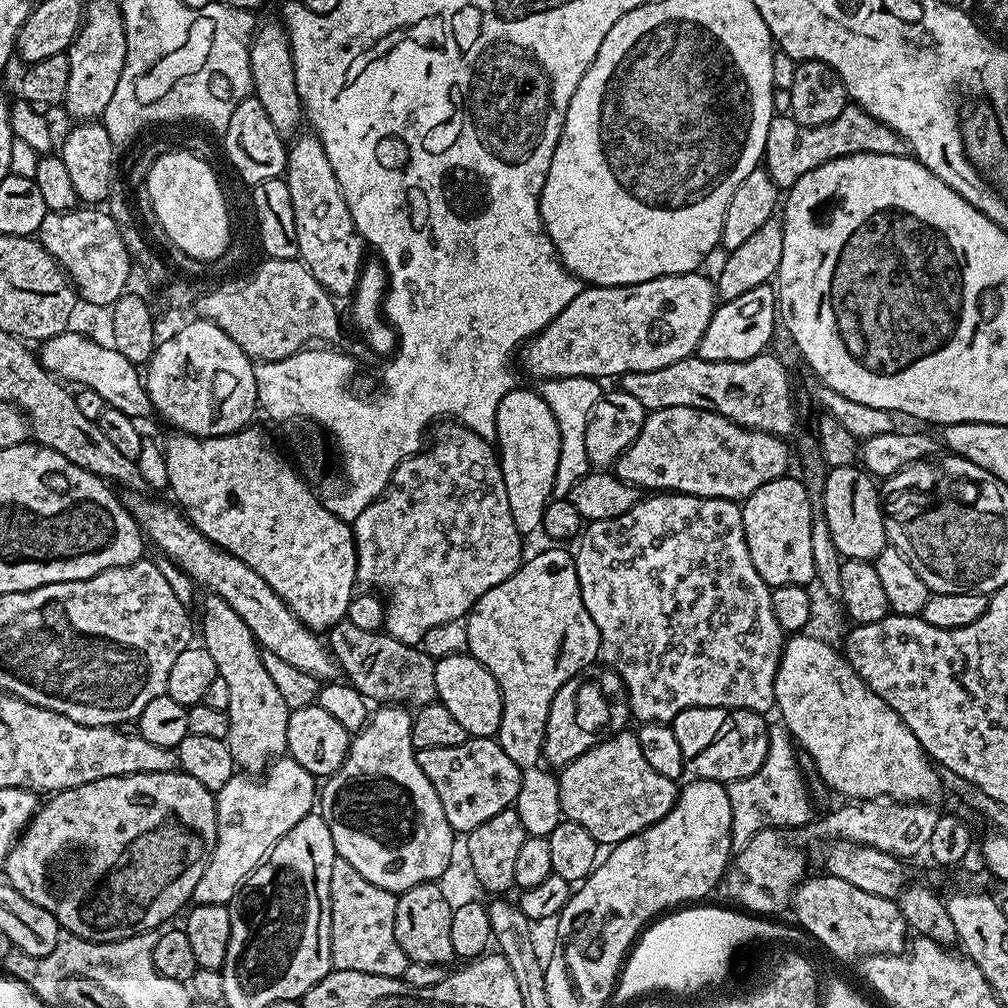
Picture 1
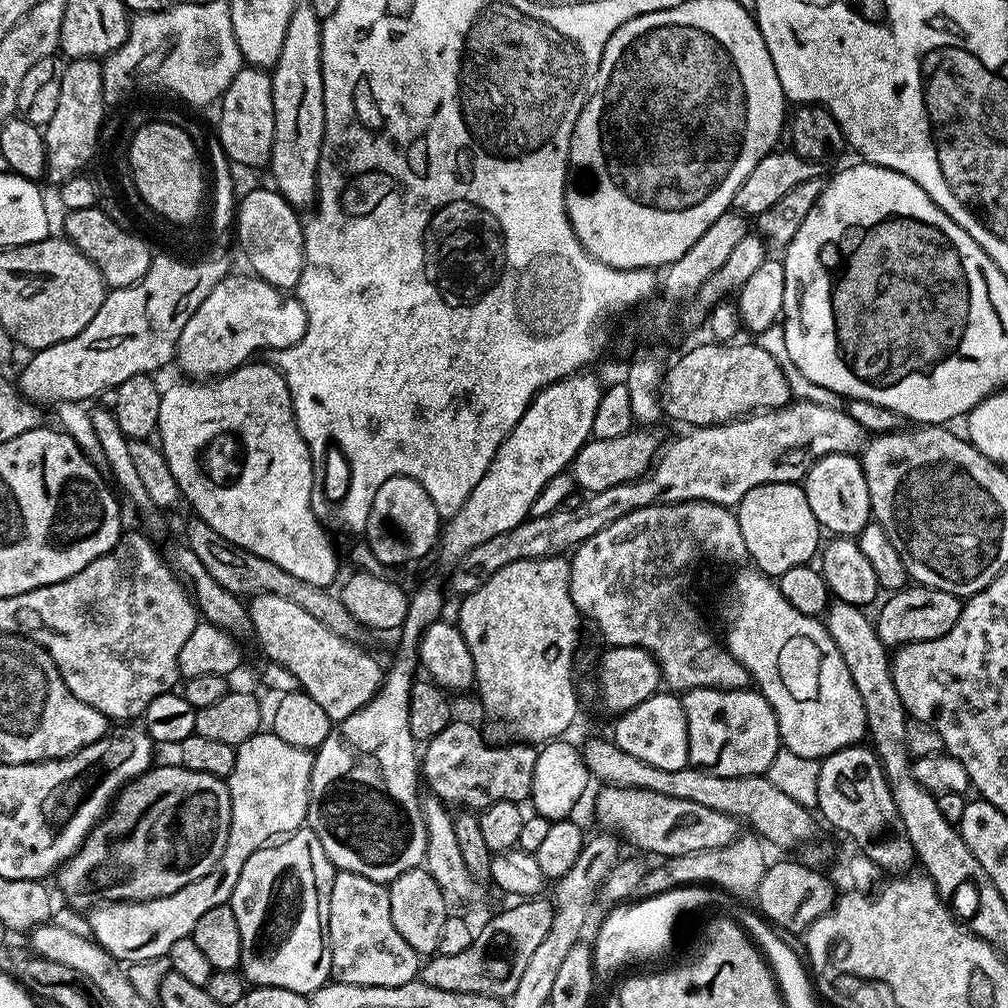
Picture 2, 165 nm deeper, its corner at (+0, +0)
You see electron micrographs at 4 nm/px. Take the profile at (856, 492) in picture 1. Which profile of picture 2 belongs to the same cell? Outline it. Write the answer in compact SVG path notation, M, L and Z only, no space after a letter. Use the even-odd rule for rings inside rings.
M830 454L821 460L815 460L808 467L808 475L802 481L806 498L810 502L810 510L814 510L814 518L820 523L821 529L832 531L833 537L859 537L860 531L873 519L870 506L870 490L866 486L863 463L852 454Z

